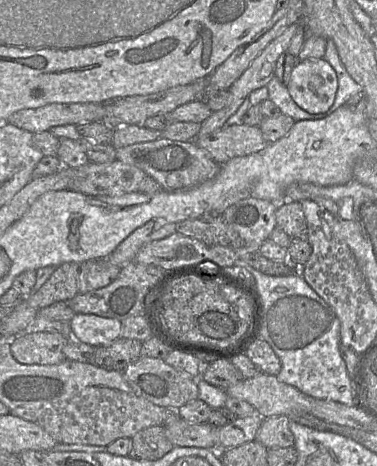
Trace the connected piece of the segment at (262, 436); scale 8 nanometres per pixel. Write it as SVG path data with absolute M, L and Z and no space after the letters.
M287 415L263 418L255 441L268 449L293 447L294 436L289 428L290 421Z

